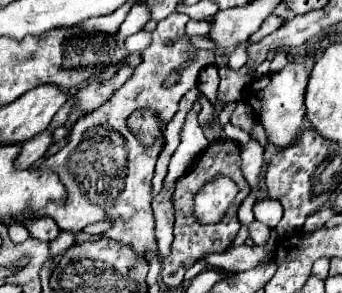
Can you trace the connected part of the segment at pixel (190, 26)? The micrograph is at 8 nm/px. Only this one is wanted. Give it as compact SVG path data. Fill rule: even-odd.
M190 19L185 27L185 34L191 36L208 37L208 31L210 30L210 24L206 21L194 21Z

